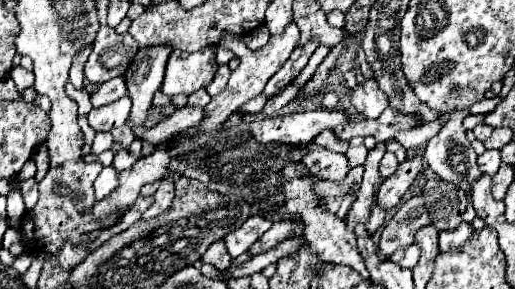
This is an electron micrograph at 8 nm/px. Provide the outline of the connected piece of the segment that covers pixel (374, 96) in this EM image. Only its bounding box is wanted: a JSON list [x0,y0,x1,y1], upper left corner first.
[351,79,389,119]

